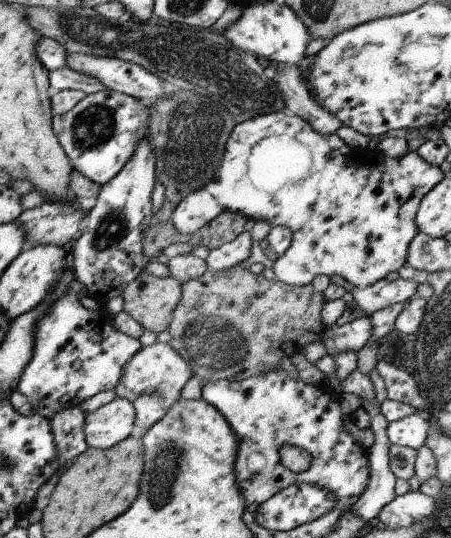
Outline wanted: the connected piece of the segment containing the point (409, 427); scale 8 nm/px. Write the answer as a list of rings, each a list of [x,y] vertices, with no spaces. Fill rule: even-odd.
[[[413,414],[388,423],[386,432],[391,444],[418,450],[425,446],[425,439],[429,433],[429,421],[423,419],[421,415]]]

